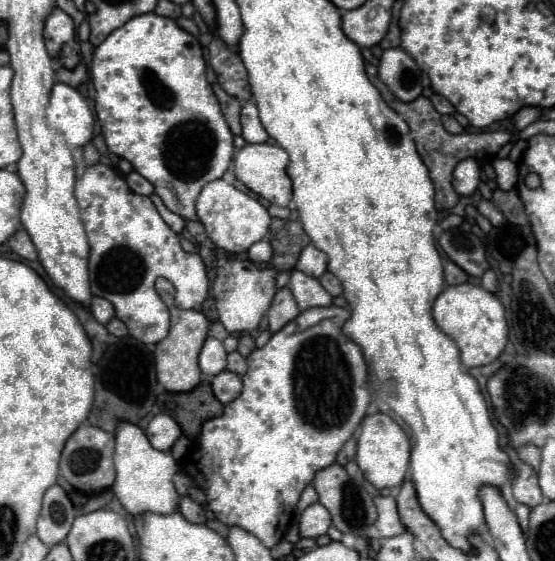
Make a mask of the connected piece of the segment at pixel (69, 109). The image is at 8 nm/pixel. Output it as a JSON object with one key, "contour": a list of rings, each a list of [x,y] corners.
{"contour":[[[65,83],[53,85],[45,119],[51,119],[51,125],[63,135],[71,149],[83,147],[93,139],[95,119],[87,101],[77,89]]]}

